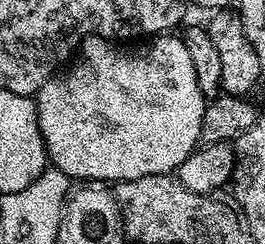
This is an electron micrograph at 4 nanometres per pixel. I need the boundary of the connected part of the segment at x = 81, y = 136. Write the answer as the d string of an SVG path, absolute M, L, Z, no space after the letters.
M160 33L148 43L151 44L140 51L122 51L119 48L122 46L110 39L84 35L79 60L77 55L66 70L41 85L34 96L47 158L60 171L66 171L72 181L122 181L145 177L148 173L175 173L179 164L200 146L205 100L195 89L193 61L187 59L185 45L175 33Z

